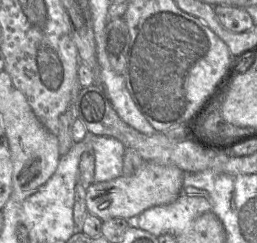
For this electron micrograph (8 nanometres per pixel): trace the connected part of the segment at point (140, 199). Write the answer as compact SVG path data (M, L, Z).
M144 161L139 170L130 177L93 183L86 189L87 211L96 215L102 222L115 217L137 218L146 209L170 204L179 196L185 172L174 165L163 165Z

